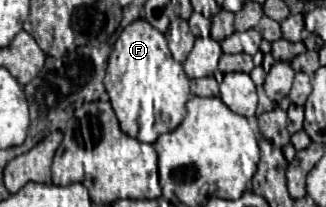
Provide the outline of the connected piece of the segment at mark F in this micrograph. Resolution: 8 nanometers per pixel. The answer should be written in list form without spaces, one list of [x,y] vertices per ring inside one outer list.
[[[142,18],[120,32],[108,58],[104,85],[120,128],[136,140],[152,144],[160,134],[172,132],[186,116],[190,78],[184,74],[182,64],[172,58],[164,34]]]

